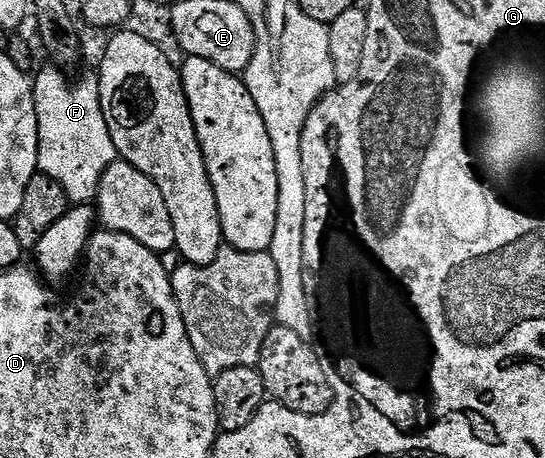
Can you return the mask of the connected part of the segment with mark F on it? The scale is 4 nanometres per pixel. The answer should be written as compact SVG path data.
M46 67L32 81L38 118L39 172L59 182L72 205L85 206L94 201L105 170L118 159L101 110L99 83L91 80L69 84L62 69Z

